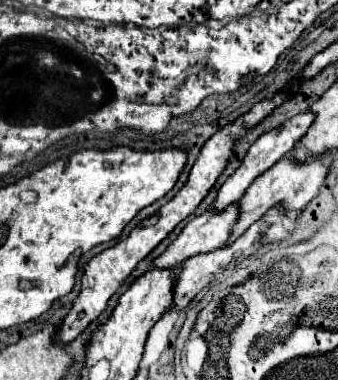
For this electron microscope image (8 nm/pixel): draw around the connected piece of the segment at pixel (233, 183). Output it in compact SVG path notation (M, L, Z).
M306 110L306 112L296 114L294 118L286 120L280 128L274 128L274 130L262 134L262 136L250 146L250 150L248 150L248 154L244 156L240 168L238 168L238 170L236 170L224 184L222 184L222 188L218 190L218 196L216 196L216 200L214 200L212 206L214 206L216 210L222 210L222 208L226 208L228 204L240 200L240 196L244 196L246 188L248 188L248 186L250 186L262 172L266 172L266 170L268 170L270 166L274 166L280 158L284 158L288 152L294 150L296 142L300 142L300 140L306 136L306 132L308 132L308 128L312 126L314 120L316 120L316 114L312 114L310 110Z

